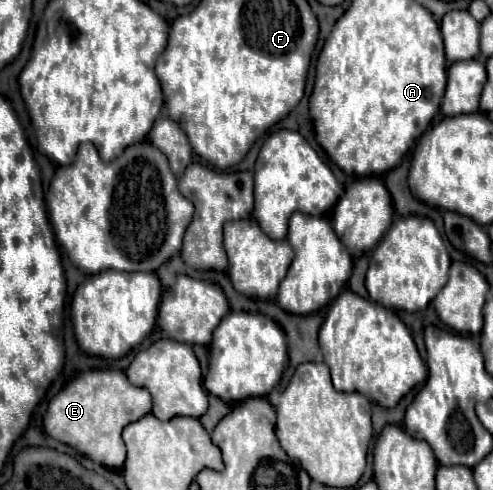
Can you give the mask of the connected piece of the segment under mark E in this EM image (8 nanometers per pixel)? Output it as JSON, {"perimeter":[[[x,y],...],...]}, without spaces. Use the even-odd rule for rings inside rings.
{"perimeter":[[[90,370],[80,374],[50,400],[42,422],[46,434],[58,442],[76,448],[80,454],[98,464],[108,468],[122,468],[126,460],[122,428],[146,416],[150,408],[150,392],[130,384],[122,370]]]}

